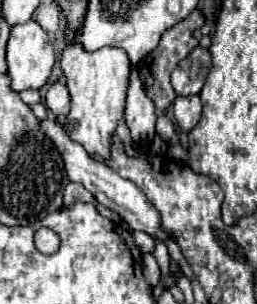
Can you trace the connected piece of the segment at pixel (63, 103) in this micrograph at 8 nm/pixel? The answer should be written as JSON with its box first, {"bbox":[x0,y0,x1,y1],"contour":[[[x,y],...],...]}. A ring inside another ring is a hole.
{"bbox":[46,82,70,116],"contour":[[[54,82],[46,94],[46,106],[54,116],[70,112],[70,94],[64,82]]]}

